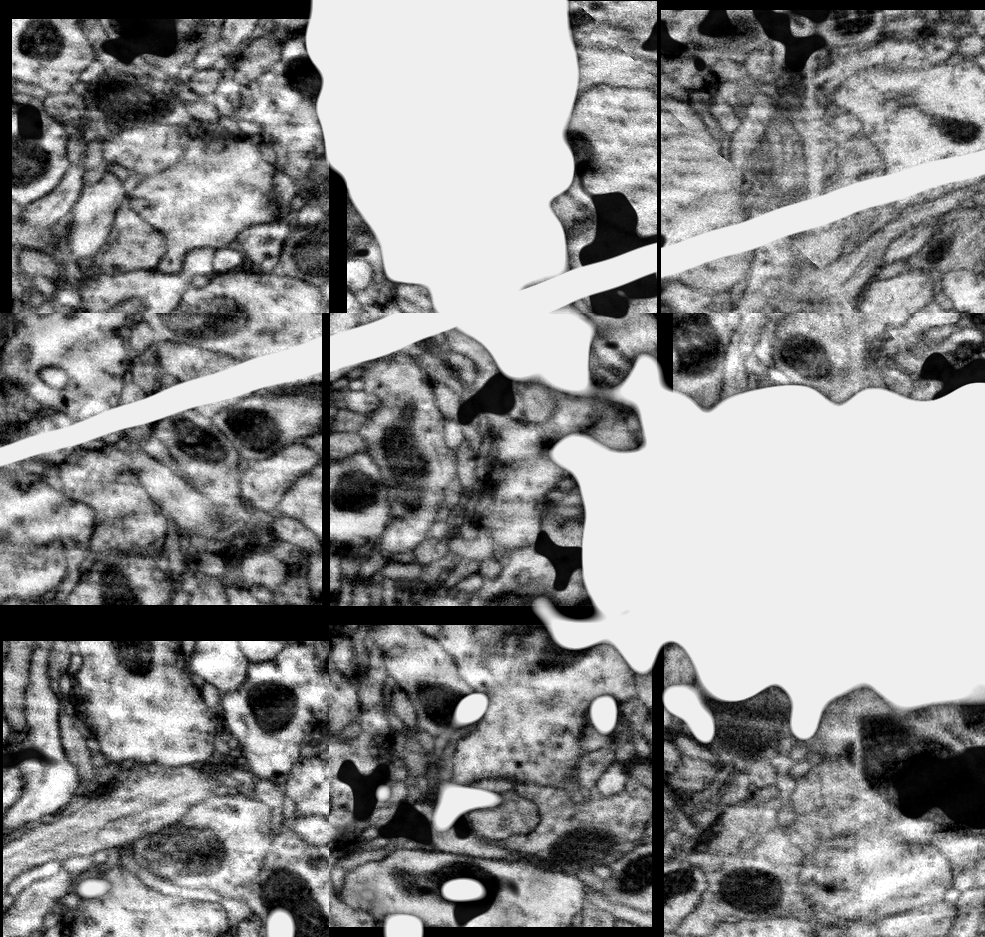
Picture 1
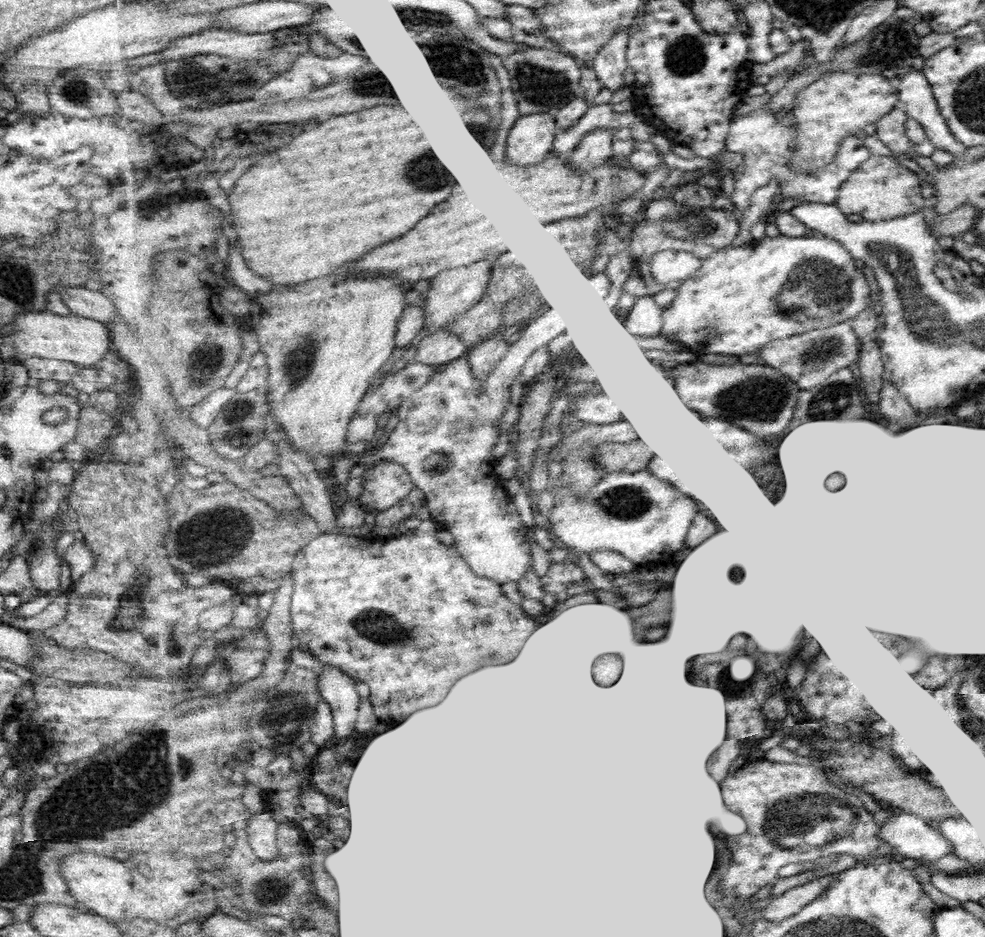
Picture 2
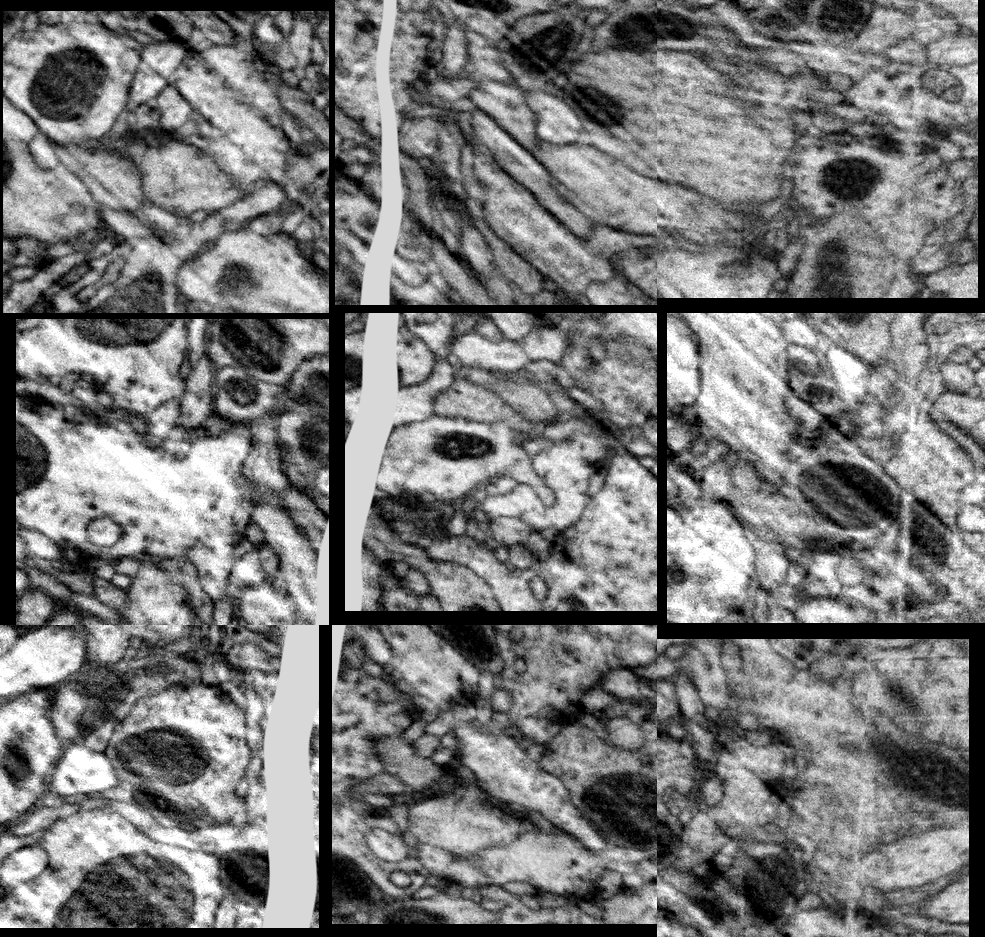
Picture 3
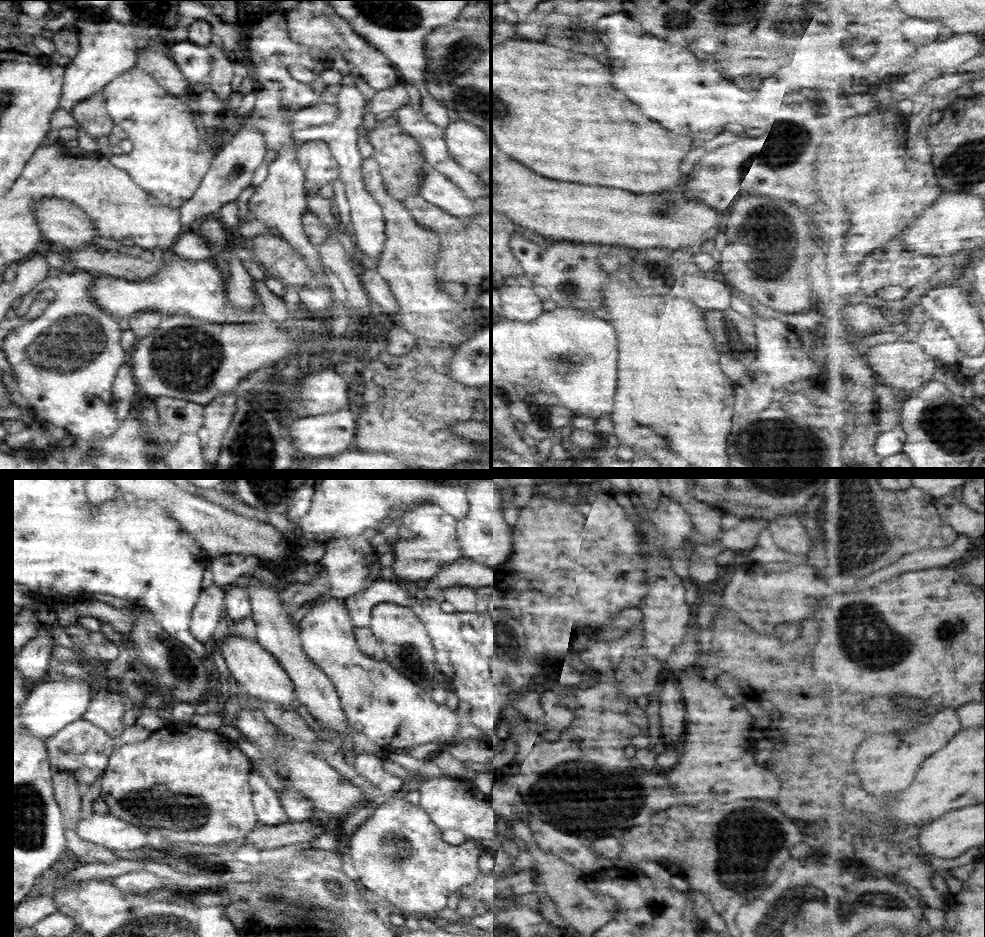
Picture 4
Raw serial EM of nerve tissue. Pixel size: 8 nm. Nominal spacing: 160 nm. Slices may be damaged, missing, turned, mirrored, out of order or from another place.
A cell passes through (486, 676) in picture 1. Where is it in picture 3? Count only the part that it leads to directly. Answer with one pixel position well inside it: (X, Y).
(643, 560)

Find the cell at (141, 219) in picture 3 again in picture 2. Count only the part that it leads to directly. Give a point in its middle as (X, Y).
(954, 224)

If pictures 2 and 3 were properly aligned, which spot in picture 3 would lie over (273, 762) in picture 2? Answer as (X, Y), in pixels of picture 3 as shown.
(765, 741)

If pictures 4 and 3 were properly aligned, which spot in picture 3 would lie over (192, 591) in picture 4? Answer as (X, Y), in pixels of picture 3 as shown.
(228, 556)

